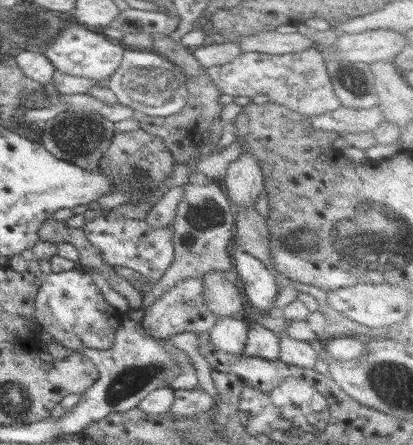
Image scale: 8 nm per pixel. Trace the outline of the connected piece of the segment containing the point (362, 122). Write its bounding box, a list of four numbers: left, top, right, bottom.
[309,108,382,134]

